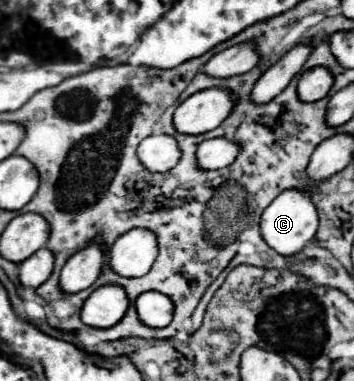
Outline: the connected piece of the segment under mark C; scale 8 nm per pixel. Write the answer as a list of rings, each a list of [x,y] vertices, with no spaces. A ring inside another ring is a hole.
[[[288,189],[282,191],[262,213],[260,217],[260,233],[262,239],[280,255],[292,257],[304,249],[306,243],[314,239],[318,227],[318,209],[312,203],[312,197],[306,191],[298,189]]]

